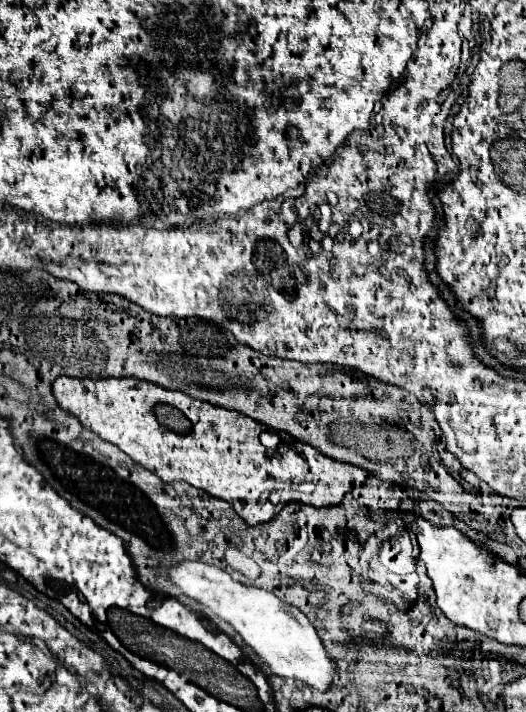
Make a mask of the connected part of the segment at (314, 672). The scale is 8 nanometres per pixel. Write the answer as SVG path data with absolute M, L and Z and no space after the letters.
M189 562L163 570L169 572L171 582L177 584L187 596L209 606L217 616L231 624L243 636L245 644L251 646L275 674L303 682L311 688L317 688L319 692L327 692L333 686L337 664L325 652L319 634L299 608L281 602L273 592L243 586L241 582L235 582L225 570L205 562Z

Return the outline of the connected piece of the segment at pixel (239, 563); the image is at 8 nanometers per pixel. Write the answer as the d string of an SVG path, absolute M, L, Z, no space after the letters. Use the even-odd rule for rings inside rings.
M227 548L225 550L225 560L227 560L227 564L233 570L241 572L243 576L247 576L251 580L255 580L255 578L261 576L261 568L257 566L257 562L253 562L249 556L245 556L239 548Z

